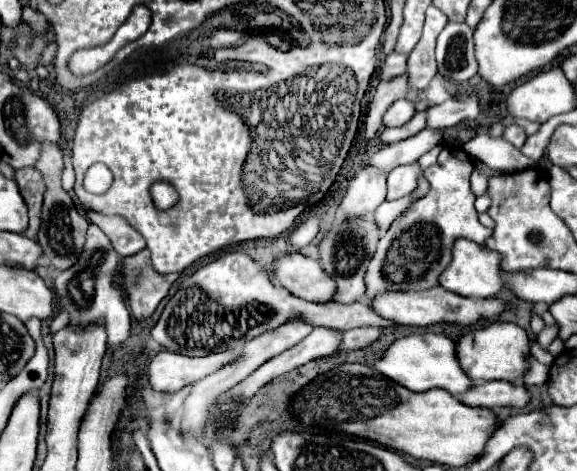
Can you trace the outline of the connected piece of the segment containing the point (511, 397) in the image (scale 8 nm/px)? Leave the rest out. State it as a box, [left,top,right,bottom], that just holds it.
[460,380,530,408]

